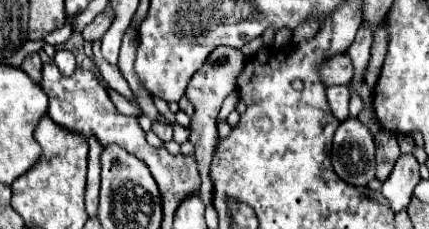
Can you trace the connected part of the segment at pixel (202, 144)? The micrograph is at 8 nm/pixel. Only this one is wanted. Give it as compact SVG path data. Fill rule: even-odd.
M216 47L214 53L210 53L210 57L206 59L206 63L202 65L202 69L198 69L198 73L194 73L194 77L188 83L186 89L186 97L190 99L190 103L194 105L194 117L190 123L190 141L196 147L196 161L200 167L200 177L202 177L202 187L200 187L200 199L204 201L204 205L212 205L212 185L208 179L208 167L212 161L212 151L214 145L218 143L218 131L216 131L216 121L218 121L218 113L222 107L222 101L236 89L236 77L242 71L246 55L238 49L230 49L230 47Z

